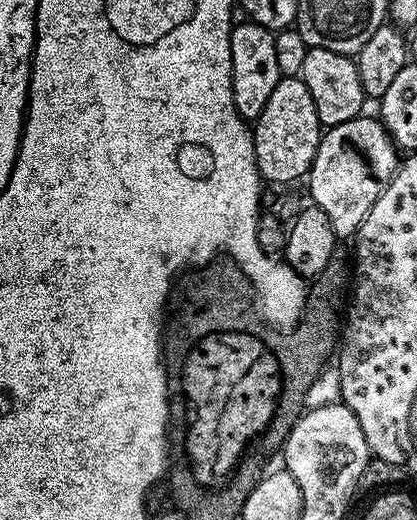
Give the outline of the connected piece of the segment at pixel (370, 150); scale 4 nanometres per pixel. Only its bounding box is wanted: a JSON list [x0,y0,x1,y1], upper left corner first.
[310,115,401,239]

